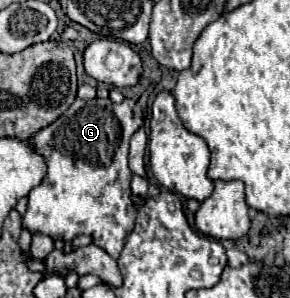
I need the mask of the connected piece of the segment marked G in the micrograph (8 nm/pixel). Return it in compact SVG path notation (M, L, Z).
M76 99L60 119L52 125L40 129L32 141L36 151L44 155L48 163L48 173L44 181L34 187L28 195L28 209L22 217L22 225L28 227L32 233L46 233L52 239L72 241L78 235L92 235L94 245L102 247L110 257L118 259L124 237L134 227L134 217L138 207L132 201L130 179L132 171L128 167L128 143L132 133L142 125L142 109L134 99L124 99L120 105L112 103L110 99Z

